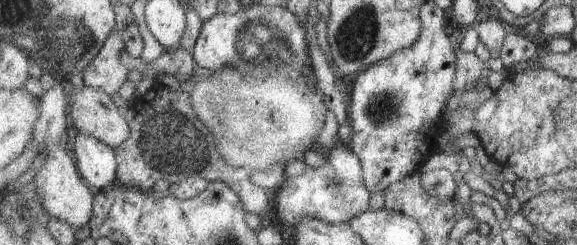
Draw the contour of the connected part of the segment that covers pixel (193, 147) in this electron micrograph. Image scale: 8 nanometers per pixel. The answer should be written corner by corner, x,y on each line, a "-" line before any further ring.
159,83
145,91
124,113
130,122
132,134
118,148
117,181
128,188
141,188
151,192
158,181
167,180
171,184
189,178
203,178
208,182
227,182
238,193
246,206
246,211
265,215
274,207
274,193
249,181
251,172
236,168
223,159
217,147
212,129
196,112
192,94
181,93
171,83

